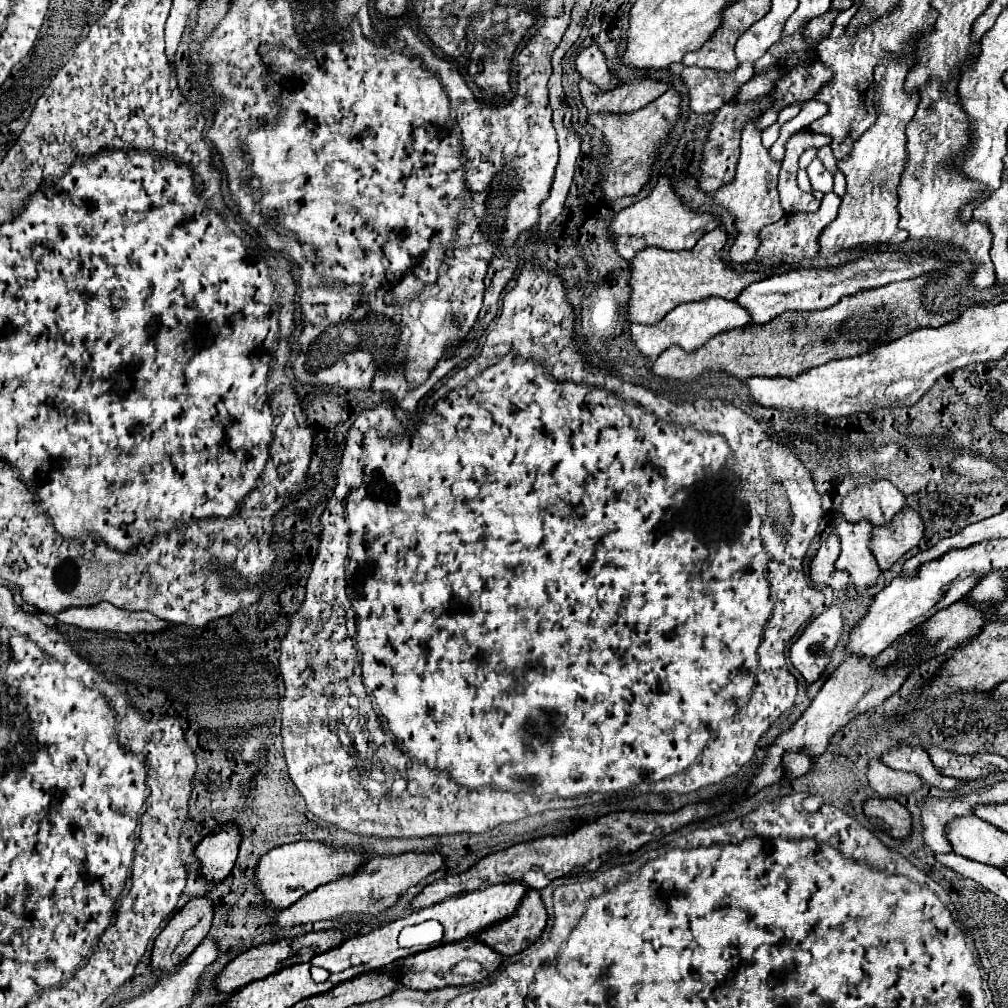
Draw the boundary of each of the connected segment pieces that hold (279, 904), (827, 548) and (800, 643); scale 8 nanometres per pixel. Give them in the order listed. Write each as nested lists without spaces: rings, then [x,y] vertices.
[[[299,841],[275,847],[263,857],[259,857],[259,863],[255,867],[255,885],[265,901],[265,909],[277,913],[291,907],[295,901],[299,901],[303,895],[311,893],[319,885],[335,881],[341,875],[351,875],[365,861],[367,859],[363,851],[359,849],[347,849],[347,847],[335,849],[317,841]]]
[[[831,535],[821,543],[817,555],[811,561],[811,581],[825,583],[835,593],[847,589],[847,583],[849,583],[849,575],[835,569],[837,557],[839,557],[839,539],[837,535]]]
[[[843,601],[821,613],[791,645],[791,663],[807,683],[815,683],[843,635]]]

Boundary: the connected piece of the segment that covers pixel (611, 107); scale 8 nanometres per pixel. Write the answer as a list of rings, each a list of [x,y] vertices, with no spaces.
[[[587,79],[579,81],[581,99],[589,113],[631,113],[651,103],[667,89],[669,87],[665,83],[659,83],[655,79],[627,81],[625,85],[619,85],[611,91],[601,91]]]

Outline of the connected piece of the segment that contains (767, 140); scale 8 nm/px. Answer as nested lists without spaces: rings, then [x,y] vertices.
[[[777,122],[766,128],[764,131],[765,137],[763,137],[763,132],[761,134],[763,145],[767,148],[770,148],[771,145],[773,145],[773,143],[778,139],[779,131],[780,126]]]

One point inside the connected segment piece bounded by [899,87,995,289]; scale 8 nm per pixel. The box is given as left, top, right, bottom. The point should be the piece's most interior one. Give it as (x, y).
(927, 203)

